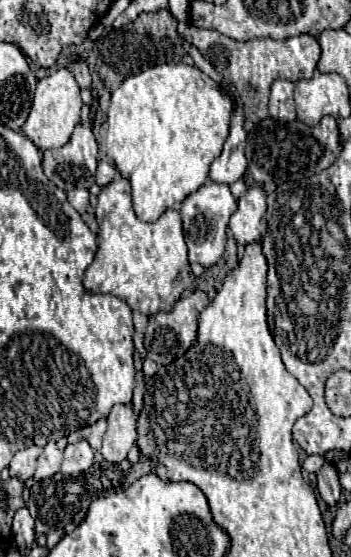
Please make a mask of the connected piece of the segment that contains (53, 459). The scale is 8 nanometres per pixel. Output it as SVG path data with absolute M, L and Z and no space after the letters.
M49 442L39 458L39 464L37 464L37 472L35 472L35 478L37 480L43 480L43 478L51 478L59 472L61 468L61 450L57 448L55 442Z

